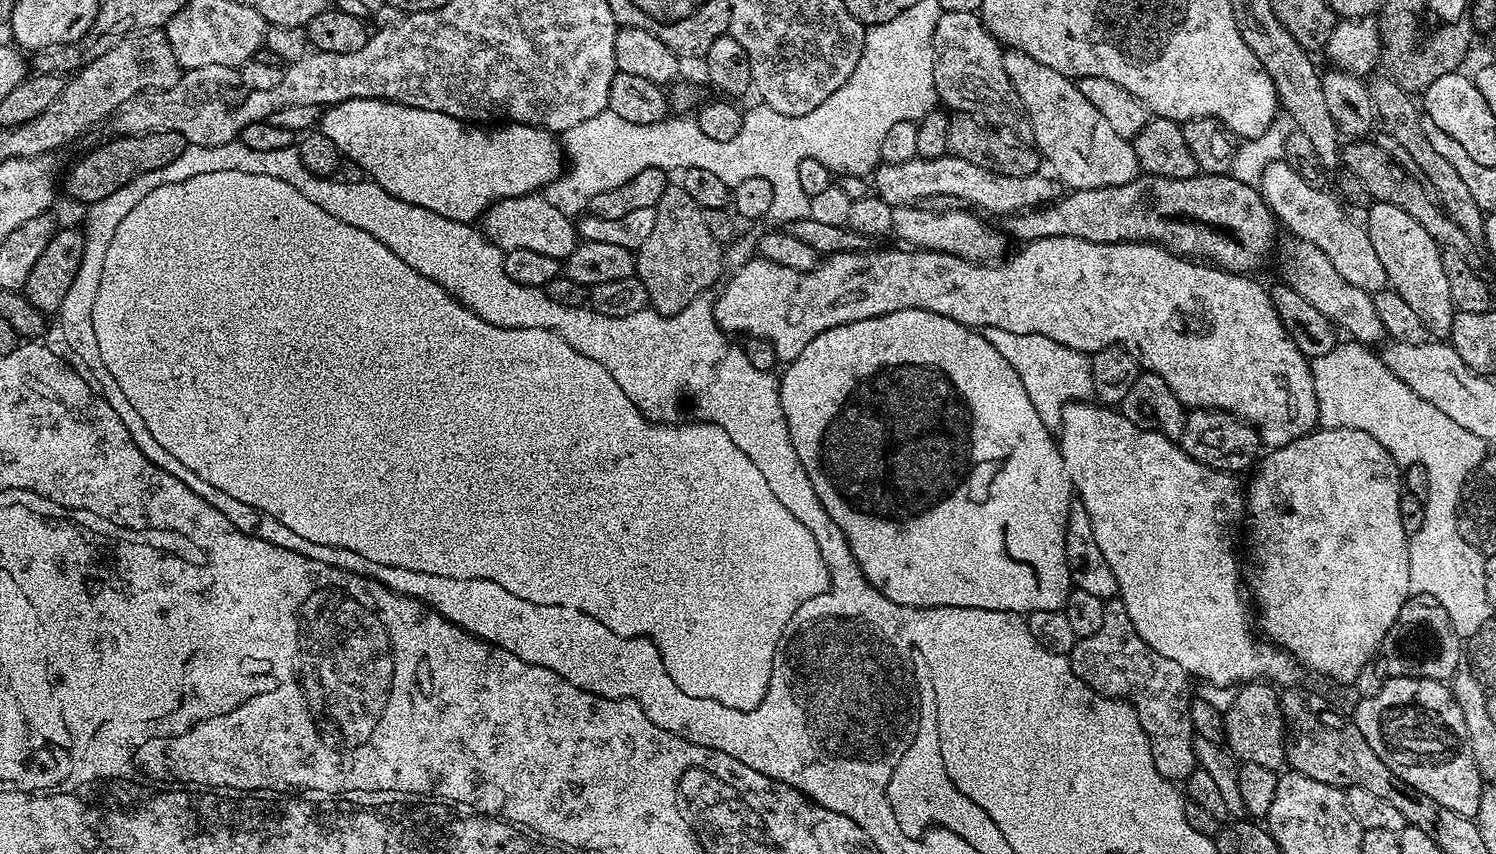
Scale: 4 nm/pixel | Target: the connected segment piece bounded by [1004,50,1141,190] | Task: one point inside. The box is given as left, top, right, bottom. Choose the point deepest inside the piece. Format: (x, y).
(1071, 136)

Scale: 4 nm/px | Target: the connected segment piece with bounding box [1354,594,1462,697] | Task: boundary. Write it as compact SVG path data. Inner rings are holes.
M1412 594L1409 595L1408 600L1402 606L1402 610L1398 610L1398 618L1394 618L1394 626L1390 626L1390 630L1382 638L1372 663L1367 664L1358 674L1354 688L1355 691L1360 691L1359 695L1361 697L1366 697L1373 696L1386 680L1393 680L1394 678L1413 676L1414 678L1448 682L1456 675L1461 664L1462 638L1455 632L1455 628L1451 625L1450 617L1446 610L1434 597Z

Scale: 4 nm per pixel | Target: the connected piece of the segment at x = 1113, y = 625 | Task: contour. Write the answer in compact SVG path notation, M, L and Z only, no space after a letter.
M1113 598L1107 601L1104 609L1106 618L1099 630L1089 636L1079 637L1071 650L1070 659L1074 674L1078 674L1078 678L1082 678L1082 682L1087 684L1093 683L1092 676L1100 676L1101 689L1116 688L1115 695L1131 704L1138 714L1138 722L1142 722L1142 730L1146 730L1146 738L1150 742L1150 754L1154 754L1154 766L1158 774L1173 782L1187 781L1188 775L1198 766L1194 752L1196 736L1190 722L1190 706L1194 699L1193 681L1188 672L1182 670L1182 666L1178 666L1178 662L1170 662L1170 658L1162 658L1158 650L1154 650L1140 637L1138 630L1134 630L1134 622L1130 622L1130 614L1126 614L1121 600Z

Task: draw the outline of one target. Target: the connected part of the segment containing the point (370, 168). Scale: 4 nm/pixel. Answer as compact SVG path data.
M354 98L325 107L318 128L326 134L326 138L330 138L330 142L334 142L334 146L338 146L343 159L362 166L367 179L376 181L394 198L434 210L434 214L442 218L463 224L479 221L488 207L499 200L539 193L558 179L566 168L566 153L561 141L545 128L511 122L481 126L450 114L418 110L389 100Z

